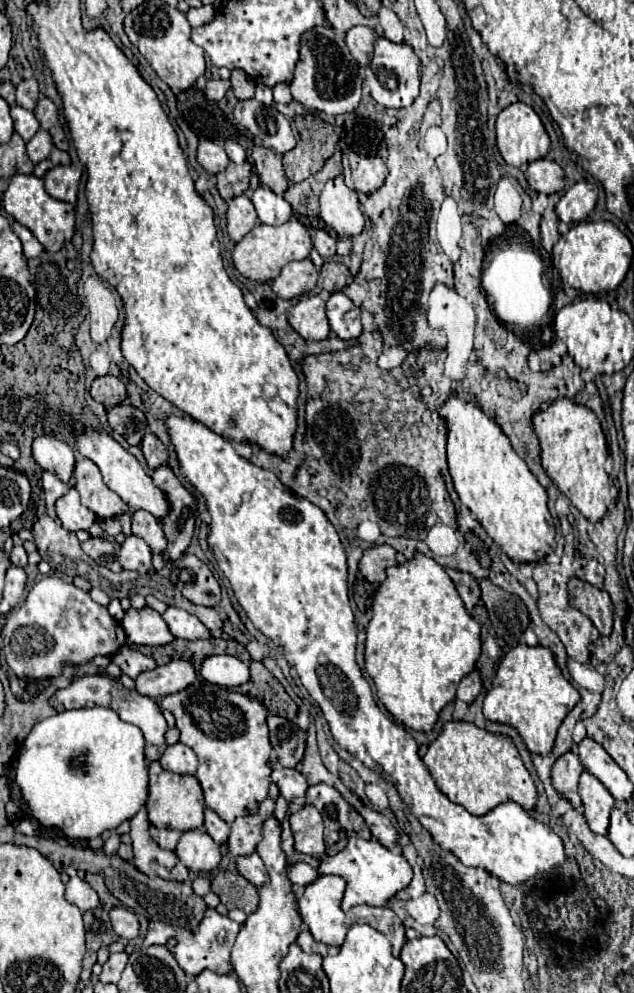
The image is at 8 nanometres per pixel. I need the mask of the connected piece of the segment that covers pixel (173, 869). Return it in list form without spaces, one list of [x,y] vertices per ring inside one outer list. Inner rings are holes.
[[[146,806],[130,820],[132,830],[132,848],[134,848],[134,866],[146,876],[158,876],[164,880],[186,882],[188,868],[178,860],[172,850],[164,850],[152,842],[148,834],[148,810]]]

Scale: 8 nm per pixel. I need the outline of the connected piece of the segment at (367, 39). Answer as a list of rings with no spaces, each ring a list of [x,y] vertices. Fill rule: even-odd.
[[[354,26],[346,34],[346,44],[352,52],[352,56],[358,60],[360,66],[368,66],[374,54],[376,44],[376,32],[368,26]]]

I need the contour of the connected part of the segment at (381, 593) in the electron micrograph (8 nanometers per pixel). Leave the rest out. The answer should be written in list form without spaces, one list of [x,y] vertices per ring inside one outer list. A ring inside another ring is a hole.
[[[418,554],[414,560],[386,570],[388,578],[372,600],[372,620],[366,628],[366,672],[376,684],[376,694],[394,720],[418,732],[432,732],[442,708],[456,698],[458,684],[476,670],[480,656],[480,624],[466,612],[452,580],[434,560]]]

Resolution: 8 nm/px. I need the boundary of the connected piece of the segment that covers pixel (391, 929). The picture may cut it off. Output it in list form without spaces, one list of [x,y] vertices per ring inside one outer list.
[[[358,906],[350,912],[350,920],[366,920],[374,928],[378,928],[392,944],[392,954],[398,958],[402,944],[406,942],[402,920],[390,910],[390,908],[370,908],[370,906]]]

